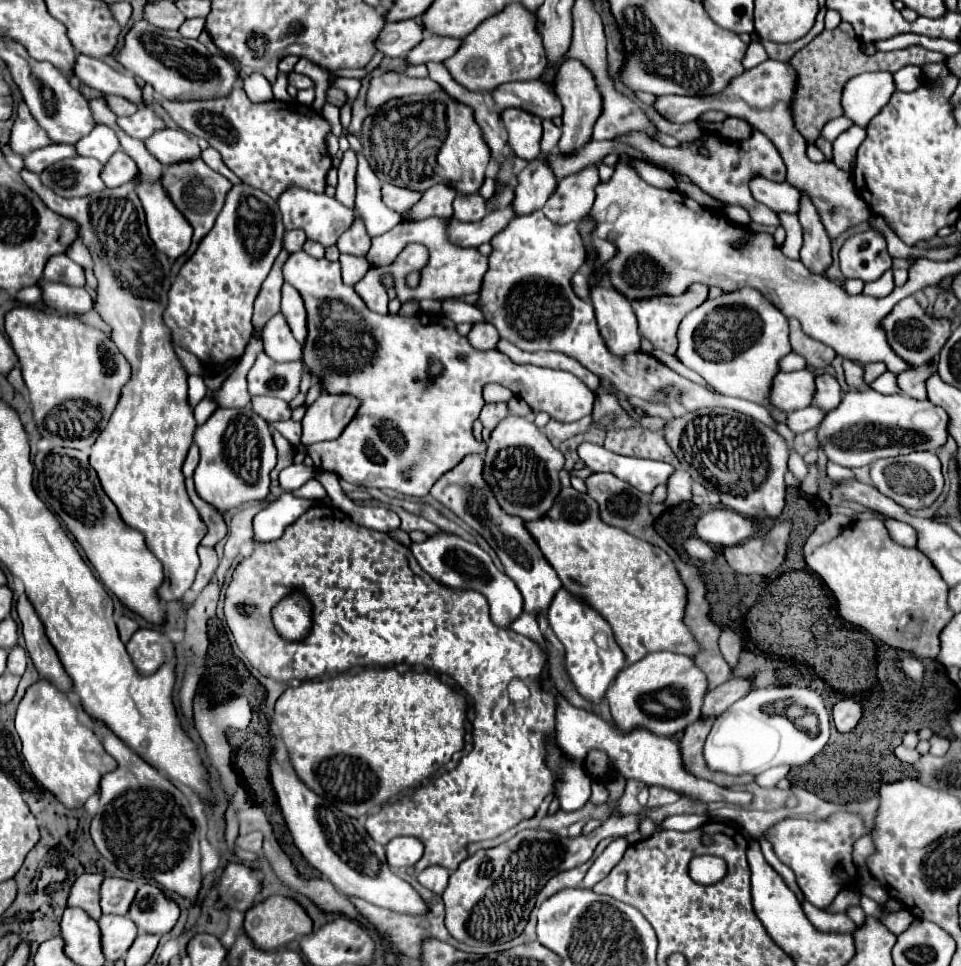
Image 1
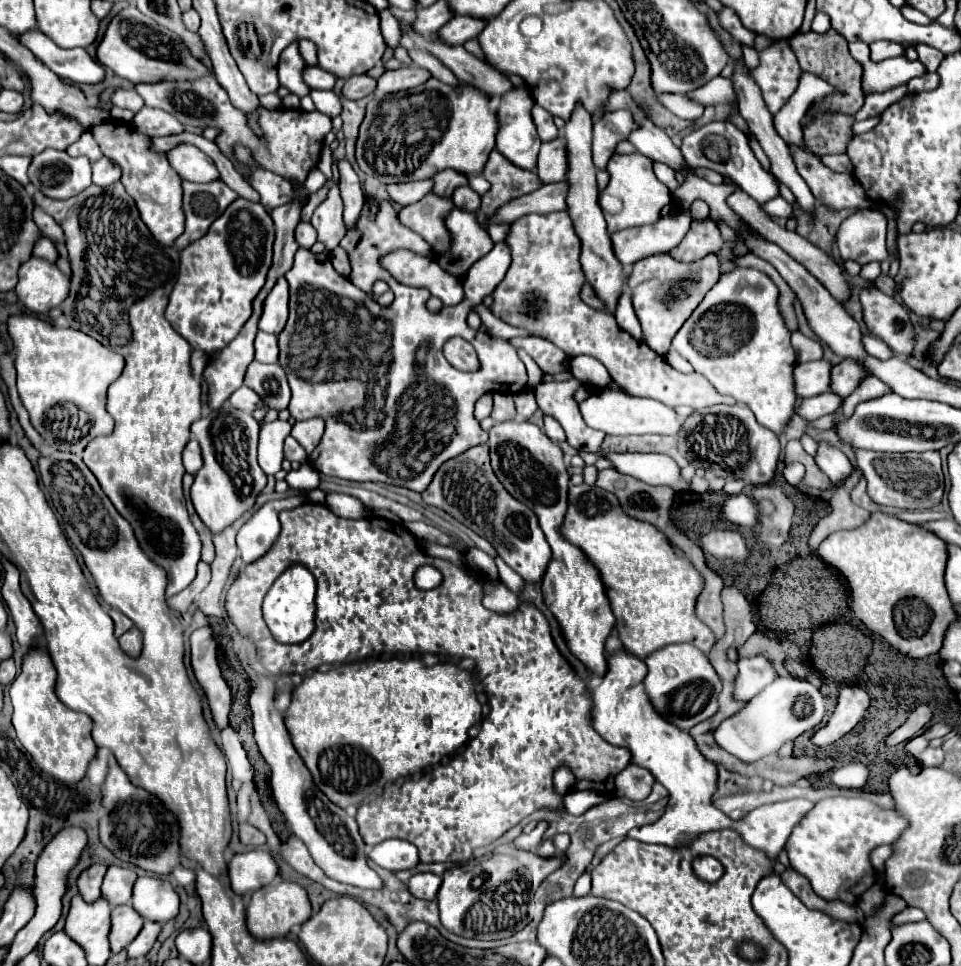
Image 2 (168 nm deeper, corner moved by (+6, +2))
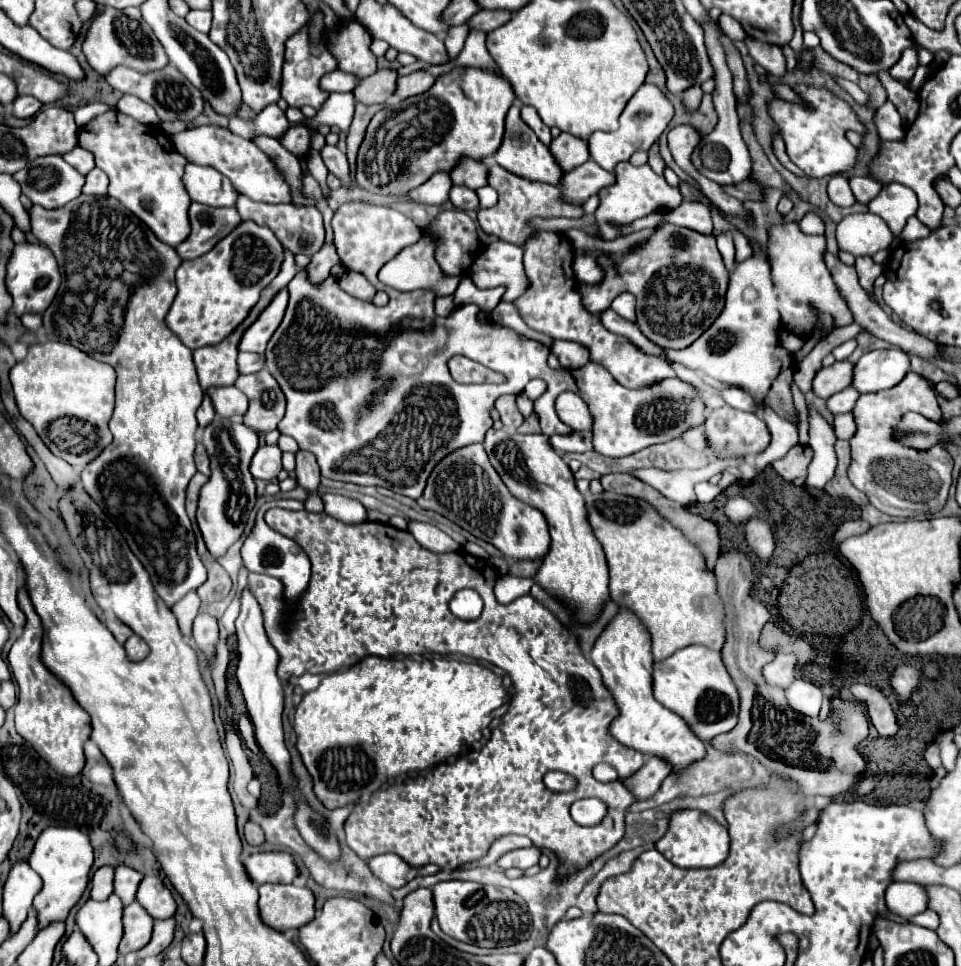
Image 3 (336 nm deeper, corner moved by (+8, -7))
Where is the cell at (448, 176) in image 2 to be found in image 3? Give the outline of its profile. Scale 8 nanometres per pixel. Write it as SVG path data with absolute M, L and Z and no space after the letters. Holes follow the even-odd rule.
M462 160L452 172L452 184L454 186L466 186L472 190L478 190L480 186L486 184L486 176L488 176L488 168L484 162L476 162L476 160Z

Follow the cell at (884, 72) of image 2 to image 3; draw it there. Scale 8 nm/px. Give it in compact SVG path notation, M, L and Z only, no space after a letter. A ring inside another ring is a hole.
M908 48L908 50L904 50L902 58L892 66L890 76L896 80L908 82L908 80L912 80L916 68L918 68L918 52L916 52L916 48Z

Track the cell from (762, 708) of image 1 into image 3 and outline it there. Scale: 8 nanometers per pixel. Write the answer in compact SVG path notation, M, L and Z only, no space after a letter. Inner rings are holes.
M796 680L786 688L786 700L788 706L802 716L816 718L822 708L822 692L816 684L808 680Z

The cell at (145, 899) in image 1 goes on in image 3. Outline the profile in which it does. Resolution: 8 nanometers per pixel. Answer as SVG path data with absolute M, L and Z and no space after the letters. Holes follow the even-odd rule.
M144 876L144 880L138 886L136 900L142 904L142 908L146 908L146 912L154 920L172 918L176 912L176 900L172 892L156 876Z

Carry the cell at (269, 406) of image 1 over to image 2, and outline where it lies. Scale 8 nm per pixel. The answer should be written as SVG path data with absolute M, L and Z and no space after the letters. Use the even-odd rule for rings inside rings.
M242 385L240 389L236 389L230 395L228 403L232 407L236 407L236 409L242 409L242 411L254 411L256 407L262 407L262 399L258 399L258 395L250 387L246 387L246 385Z

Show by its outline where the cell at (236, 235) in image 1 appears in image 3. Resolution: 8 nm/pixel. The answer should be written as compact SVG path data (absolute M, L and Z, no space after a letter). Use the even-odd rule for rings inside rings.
M242 220L210 252L194 260L184 260L176 272L178 294L166 316L168 328L190 350L204 344L220 344L248 316L260 292L274 280L282 264L282 244L274 232L252 220Z

